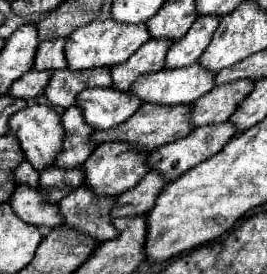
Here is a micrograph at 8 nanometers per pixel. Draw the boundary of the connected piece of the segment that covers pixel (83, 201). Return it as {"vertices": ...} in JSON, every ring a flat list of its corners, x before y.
{"vertices":[[82,185,70,195,66,195,58,203,58,209,64,227,72,227,74,231,94,237,98,243,104,243,114,239,114,235,118,235,108,217,112,205,114,199,96,197,90,187]]}

